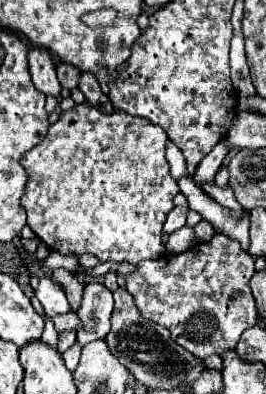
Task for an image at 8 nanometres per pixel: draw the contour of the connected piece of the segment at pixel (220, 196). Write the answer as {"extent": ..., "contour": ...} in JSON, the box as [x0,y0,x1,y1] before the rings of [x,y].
{"extent":[204,185,244,217],"contour":[[[204,185],[204,191],[206,191],[206,195],[210,195],[214,201],[218,201],[222,207],[228,207],[234,217],[240,217],[240,215],[242,215],[244,209],[242,209],[242,207],[238,205],[238,201],[234,199],[234,193],[232,193],[230,187],[220,189],[218,185]]]}

